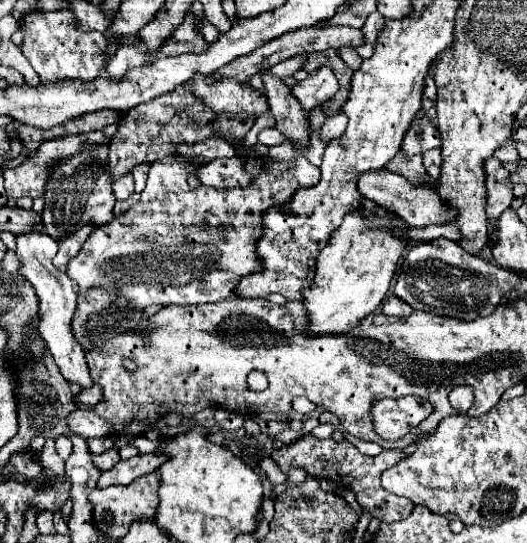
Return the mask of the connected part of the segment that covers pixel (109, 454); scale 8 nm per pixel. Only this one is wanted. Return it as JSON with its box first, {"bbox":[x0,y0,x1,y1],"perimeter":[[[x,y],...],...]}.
{"bbox":[93,448,119,470],"perimeter":[[[111,448],[111,450],[105,450],[103,454],[95,454],[93,462],[99,470],[109,470],[111,466],[115,466],[119,462],[119,450]]]}

